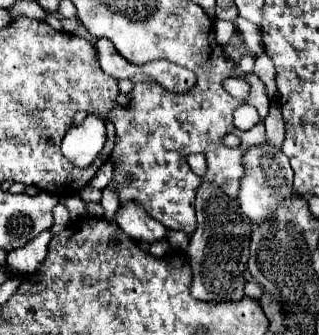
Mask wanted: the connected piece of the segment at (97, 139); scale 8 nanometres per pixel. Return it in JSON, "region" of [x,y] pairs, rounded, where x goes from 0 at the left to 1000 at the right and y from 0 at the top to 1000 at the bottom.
{"region":[[[273,343],[248,379],[223,379],[191,427],[191,457],[235,499],[279,499],[332,424],[326,361]]]}

